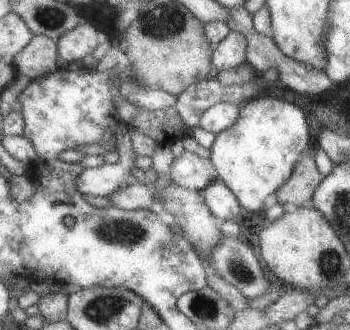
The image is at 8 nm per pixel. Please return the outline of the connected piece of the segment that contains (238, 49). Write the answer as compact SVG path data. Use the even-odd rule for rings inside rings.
M231 31L223 41L214 48L211 63L217 71L225 69L233 69L237 65L242 65L246 61L247 39L237 33Z

